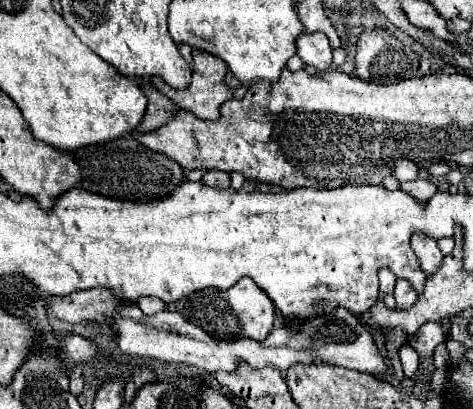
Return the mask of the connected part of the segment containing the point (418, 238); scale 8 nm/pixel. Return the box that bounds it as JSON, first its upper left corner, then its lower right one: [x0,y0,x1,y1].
[412,234,444,276]

